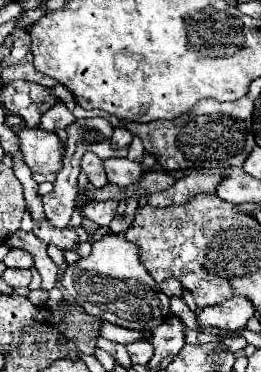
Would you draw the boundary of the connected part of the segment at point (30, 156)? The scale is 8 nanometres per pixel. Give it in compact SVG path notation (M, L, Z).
M23 127L17 131L23 161L31 173L57 173L61 169L61 139L43 129Z

